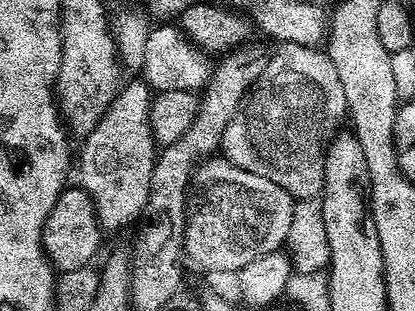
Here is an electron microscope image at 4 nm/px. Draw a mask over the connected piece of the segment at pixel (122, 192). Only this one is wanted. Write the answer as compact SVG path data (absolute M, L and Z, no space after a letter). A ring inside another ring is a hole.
M138 78L131 80L124 90L120 90L112 106L108 106L98 125L84 138L82 172L86 175L86 193L98 209L99 221L107 222L114 216L118 228L126 228L130 223L133 225L146 210L156 159L150 125L151 99L152 89L145 82ZM110 176L114 176L114 184L106 184Z

